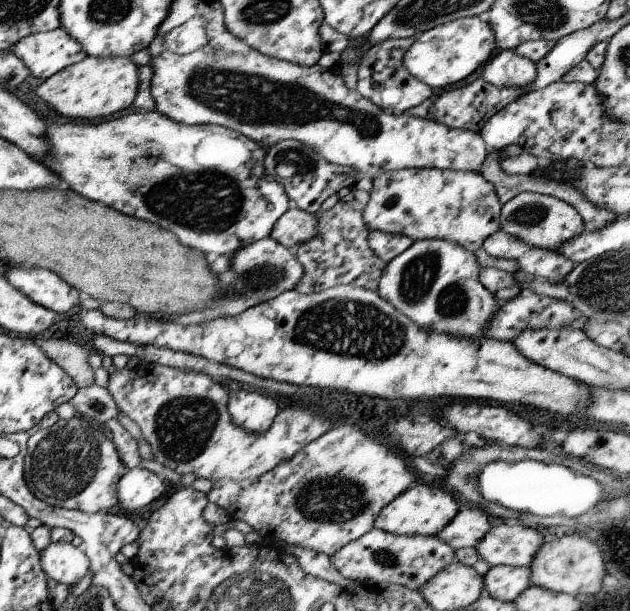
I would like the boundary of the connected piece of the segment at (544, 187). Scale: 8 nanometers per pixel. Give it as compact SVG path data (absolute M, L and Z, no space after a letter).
M487 152L487 156L483 158L477 174L481 174L483 180L487 180L487 182L495 188L495 194L497 194L497 200L501 202L501 206L503 206L507 200L511 200L513 196L521 194L521 192L533 192L533 194L553 196L553 198L563 200L563 202L567 202L569 206L573 206L573 210L581 216L581 222L583 222L583 226L585 226L585 232L593 232L593 230L605 226L605 224L609 224L609 222L613 220L613 214L611 214L609 210L599 208L599 206L593 206L593 204L591 204L589 200L585 200L585 198L581 196L581 192L575 190L571 184L547 180L547 178L543 178L543 176L537 174L537 172L535 172L535 174L529 174L529 176L527 176L527 174L521 174L521 176L509 176L509 174L505 174L505 172L499 168L499 154L497 154L497 152Z

